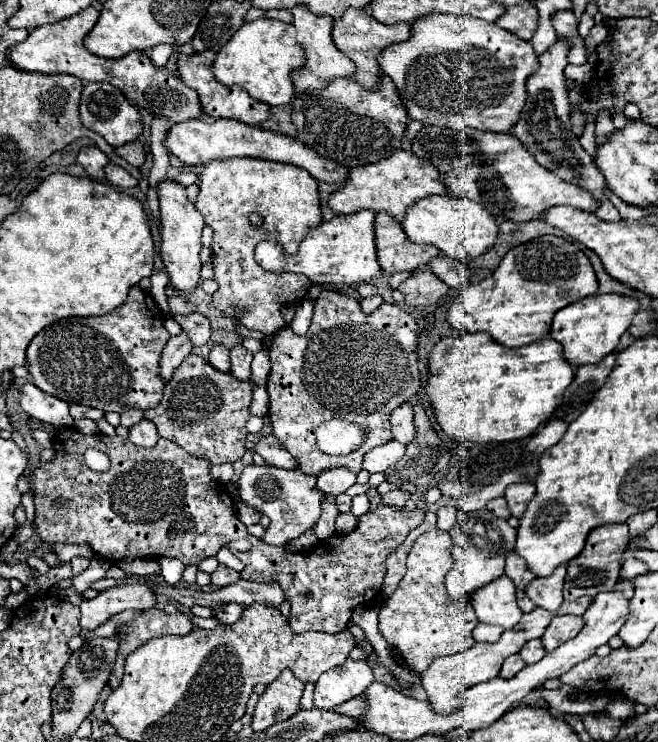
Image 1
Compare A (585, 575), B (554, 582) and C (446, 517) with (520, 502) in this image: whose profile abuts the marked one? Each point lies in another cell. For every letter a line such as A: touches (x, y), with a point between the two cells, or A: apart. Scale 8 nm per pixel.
A: apart
B: apart
C: apart

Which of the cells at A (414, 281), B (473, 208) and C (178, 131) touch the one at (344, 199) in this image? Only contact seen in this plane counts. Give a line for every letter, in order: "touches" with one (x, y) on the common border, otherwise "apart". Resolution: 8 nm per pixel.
A: apart
B: touches (419, 200)
C: touches (346, 178)

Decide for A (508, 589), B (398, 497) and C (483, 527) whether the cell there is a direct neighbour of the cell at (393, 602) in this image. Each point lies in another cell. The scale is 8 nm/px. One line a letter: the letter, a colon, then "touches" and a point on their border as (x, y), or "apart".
A: touches (474, 610)
B: apart
C: touches (448, 572)

